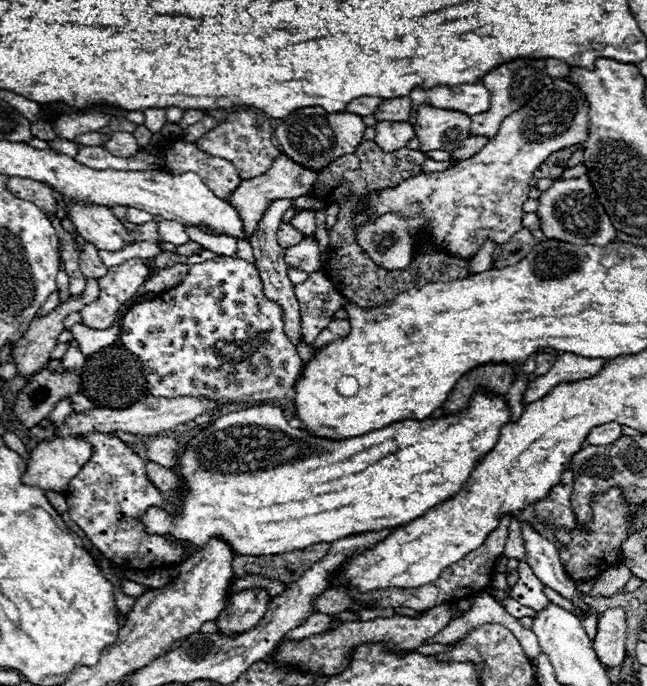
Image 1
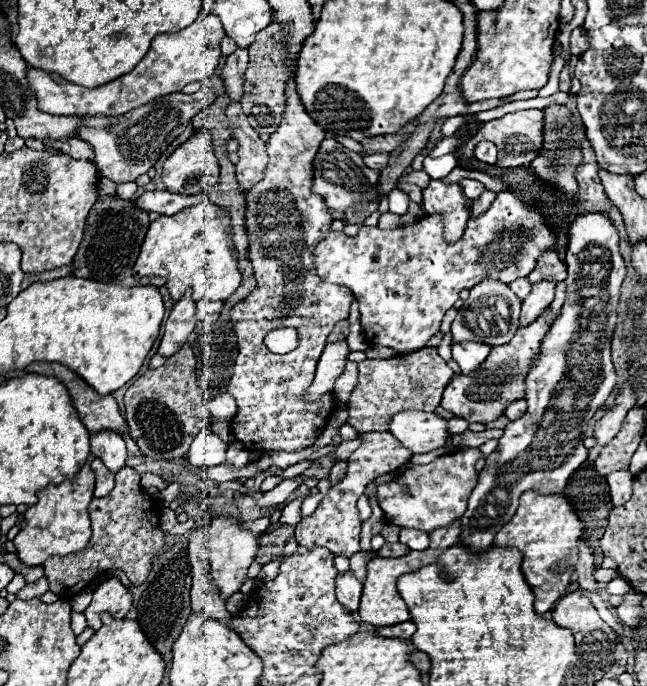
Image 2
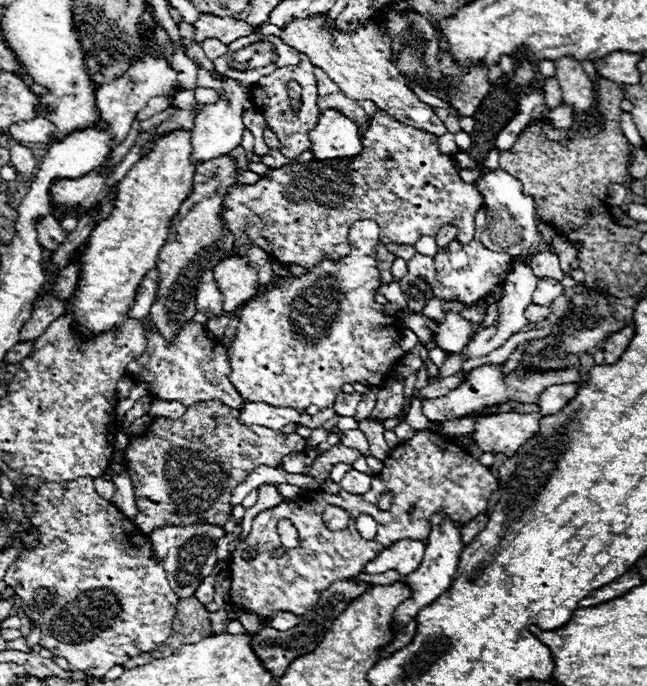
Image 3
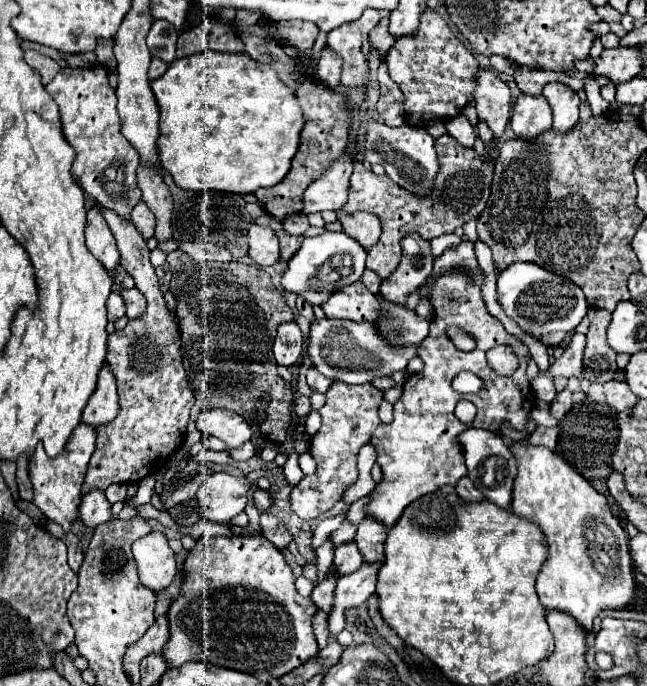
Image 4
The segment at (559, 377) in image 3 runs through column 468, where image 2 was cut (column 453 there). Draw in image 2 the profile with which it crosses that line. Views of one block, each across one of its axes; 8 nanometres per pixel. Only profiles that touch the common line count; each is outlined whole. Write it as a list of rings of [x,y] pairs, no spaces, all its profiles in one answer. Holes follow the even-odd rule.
[[[546,308],[538,320],[534,320],[530,326],[520,328],[506,346],[494,346],[490,358],[482,362],[482,370],[478,370],[478,374],[454,374],[450,386],[446,386],[444,390],[440,406],[444,410],[450,410],[454,416],[466,418],[468,422],[488,424],[500,418],[512,402],[522,400],[526,396],[526,374],[534,368],[542,338],[548,334],[558,314],[560,310],[552,312],[550,308]]]

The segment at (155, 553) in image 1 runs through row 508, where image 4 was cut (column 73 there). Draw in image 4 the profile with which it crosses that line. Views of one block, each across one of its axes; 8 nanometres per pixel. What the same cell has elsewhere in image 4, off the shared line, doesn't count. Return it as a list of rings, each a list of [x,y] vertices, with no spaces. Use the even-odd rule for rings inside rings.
[[[62,68],[56,78],[46,84],[46,92],[58,104],[64,136],[76,150],[76,160],[72,166],[74,178],[96,204],[116,212],[120,218],[130,220],[130,210],[140,202],[140,188],[136,182],[140,156],[120,132],[116,94],[108,84],[106,68]]]

